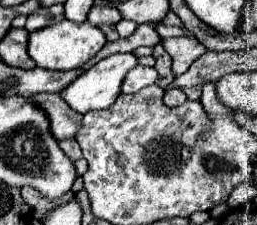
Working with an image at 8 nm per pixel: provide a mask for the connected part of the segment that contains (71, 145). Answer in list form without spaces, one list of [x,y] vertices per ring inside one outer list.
[[[74,138],[62,140],[60,146],[62,146],[64,154],[66,154],[70,160],[80,160],[80,158],[82,158],[82,150],[80,150],[80,146],[78,146],[78,142],[76,142]]]

